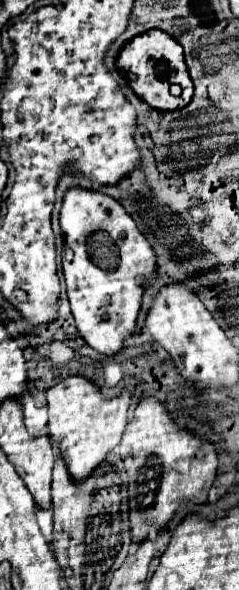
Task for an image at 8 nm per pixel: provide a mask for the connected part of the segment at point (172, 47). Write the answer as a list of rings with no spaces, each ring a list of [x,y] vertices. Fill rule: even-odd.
[[[149,30],[133,38],[129,44],[125,44],[125,48],[121,50],[117,58],[117,68],[121,70],[121,74],[125,74],[135,94],[157,110],[165,110],[165,112],[181,110],[191,102],[193,82],[191,82],[191,76],[189,76],[189,70],[183,58],[183,48],[175,38],[171,38],[169,34],[161,30]],[[171,84],[179,84],[183,88],[181,96],[171,96],[169,92]]]

